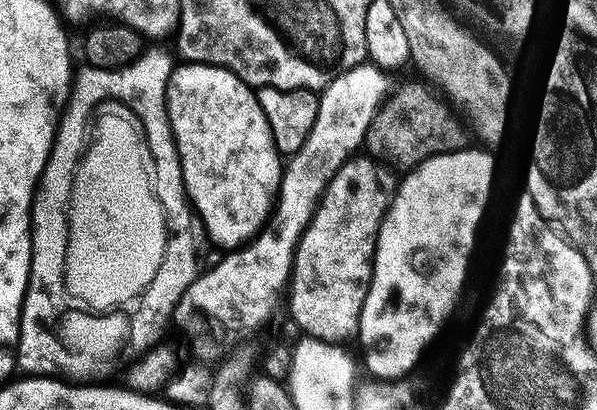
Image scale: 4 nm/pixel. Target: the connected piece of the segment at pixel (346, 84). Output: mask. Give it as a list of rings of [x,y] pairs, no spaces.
[[[365,61],[334,77],[334,81],[327,83],[319,92],[318,117],[314,117],[310,137],[306,137],[302,149],[295,151],[283,168],[280,176],[280,193],[268,222],[243,247],[221,254],[224,256],[209,271],[201,270],[178,301],[174,323],[188,334],[193,349],[200,354],[197,356],[208,357],[204,355],[214,354],[216,339],[222,338],[224,331],[236,331],[239,327],[254,327],[262,322],[273,309],[276,298],[279,295],[281,298],[282,292],[290,283],[292,262],[296,256],[300,234],[307,229],[312,215],[316,212],[316,206],[324,196],[326,185],[332,180],[334,173],[338,173],[338,169],[342,169],[347,159],[359,152],[356,150],[364,147],[364,138],[370,127],[370,121],[376,116],[376,110],[389,94],[390,86],[388,87],[387,78],[389,79],[389,76],[375,63]]]

